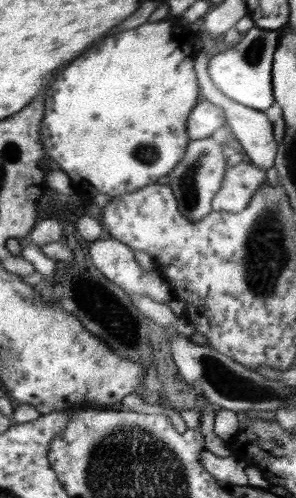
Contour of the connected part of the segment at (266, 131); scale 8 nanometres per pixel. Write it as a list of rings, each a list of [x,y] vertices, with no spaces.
[[[196,48],[195,56],[195,73],[200,88],[201,99],[204,99],[216,106],[224,109],[227,118],[227,124],[232,128],[234,136],[240,141],[244,154],[250,158],[250,164],[256,166],[259,170],[269,171],[274,166],[276,151],[278,150],[278,142],[274,138],[272,123],[264,114],[264,111],[258,111],[247,106],[238,104],[230,100],[228,96],[224,96],[216,86],[214,86],[210,76],[208,76],[208,54],[200,48]]]

